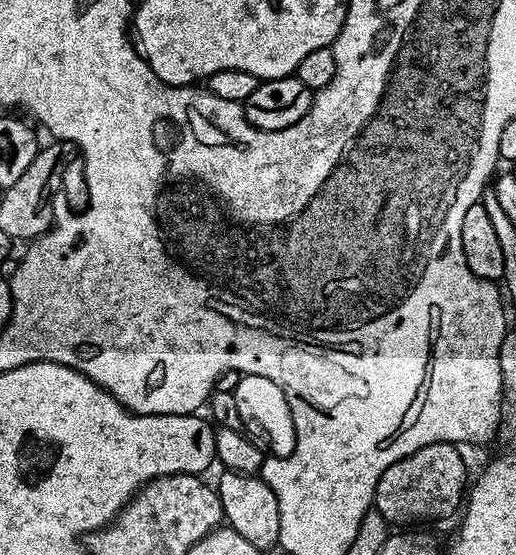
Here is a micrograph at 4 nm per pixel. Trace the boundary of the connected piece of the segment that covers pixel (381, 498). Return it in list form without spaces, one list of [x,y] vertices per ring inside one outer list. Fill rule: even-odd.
[[[432,443],[431,446],[414,449],[411,455],[395,462],[380,475],[373,495],[374,509],[381,513],[384,520],[391,526],[413,526],[409,524],[415,524],[421,520],[447,518],[454,511],[455,514],[464,501],[469,484],[467,464],[460,452],[462,452],[460,447],[451,443]]]

